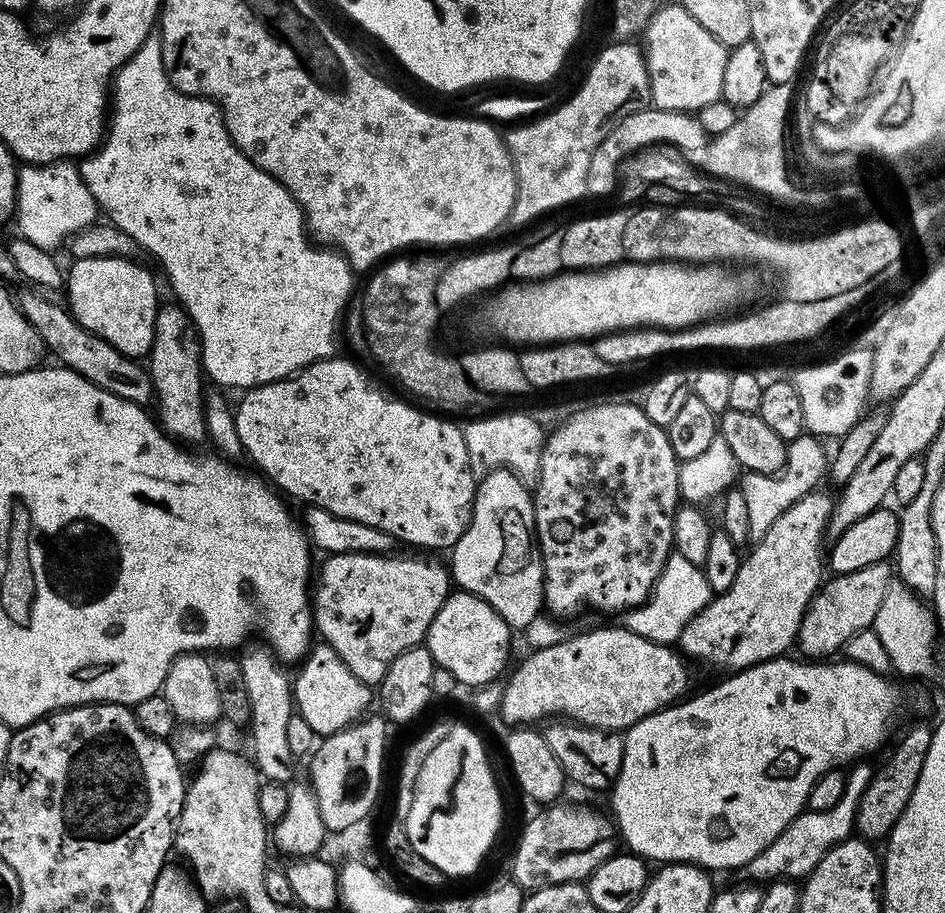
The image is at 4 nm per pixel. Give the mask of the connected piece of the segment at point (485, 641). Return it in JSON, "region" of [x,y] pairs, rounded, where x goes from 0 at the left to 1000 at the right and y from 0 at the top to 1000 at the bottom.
{"region":[[[483,646],[474,652],[468,668],[463,668],[451,698],[451,709],[462,732],[476,734],[484,750],[491,752],[492,749],[496,756],[503,756],[529,743],[527,740],[538,727],[542,696],[543,689],[522,664],[502,650]]]}

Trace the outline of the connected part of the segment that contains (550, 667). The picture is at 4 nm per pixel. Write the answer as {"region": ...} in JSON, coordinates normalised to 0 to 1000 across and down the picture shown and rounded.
{"region":[[[626,688],[623,692],[614,692],[602,701],[593,701],[589,705],[580,705],[577,710],[561,715],[547,729],[538,750],[532,750],[527,784],[538,795],[563,795],[568,792],[566,789],[579,790],[581,786],[598,784],[612,793],[656,802],[671,795],[679,786],[706,775],[708,771],[716,770],[729,757],[728,732],[724,726],[725,720],[719,713],[706,705],[688,703],[666,688]]]}

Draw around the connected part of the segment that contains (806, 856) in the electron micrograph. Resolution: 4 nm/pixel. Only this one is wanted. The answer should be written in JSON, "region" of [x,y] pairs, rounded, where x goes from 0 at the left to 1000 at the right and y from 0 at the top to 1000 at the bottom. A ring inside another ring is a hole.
{"region":[[[906,835],[901,838],[899,844],[893,857],[891,874],[887,874],[887,878],[883,878],[878,887],[869,889],[852,887],[840,895],[836,905],[832,905],[832,909],[828,909],[828,913],[823,913],[823,918],[819,918],[819,922],[815,922],[815,927],[811,927],[806,935],[802,935],[802,940],[798,940],[789,947],[789,955],[793,955],[800,964],[808,964],[807,966],[826,962],[842,966],[857,958],[861,949],[870,944],[870,940],[877,931],[898,919],[906,906],[906,888],[910,872],[923,854],[925,841],[924,838],[919,838],[919,835]]]}

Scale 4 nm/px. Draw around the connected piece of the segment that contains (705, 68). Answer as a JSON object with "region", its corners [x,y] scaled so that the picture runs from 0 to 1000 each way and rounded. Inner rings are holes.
{"region":[[[723,3],[697,8],[679,36],[679,56],[686,73],[689,113],[701,120],[737,125],[764,106],[764,80],[771,54],[724,10]]]}

